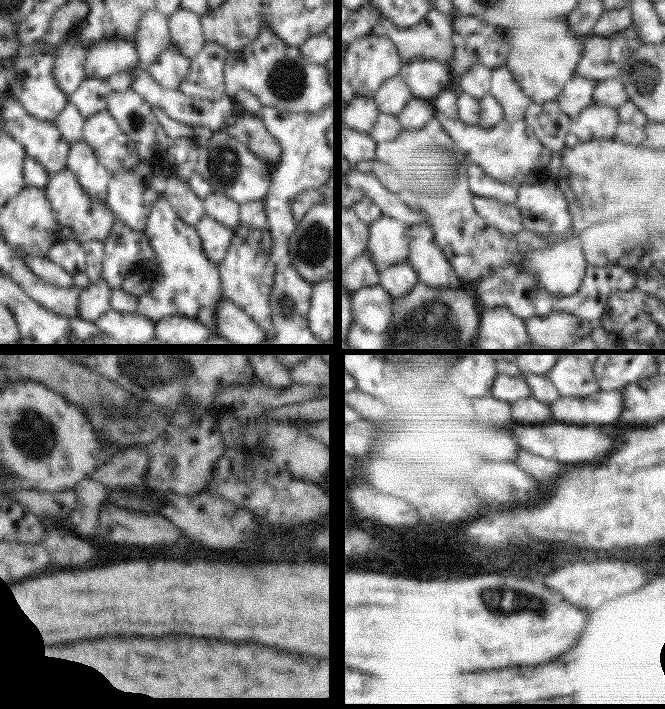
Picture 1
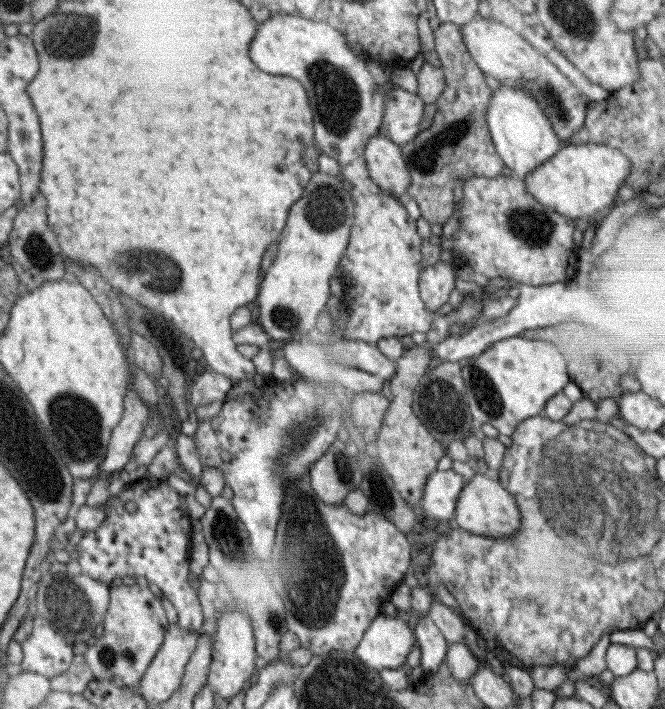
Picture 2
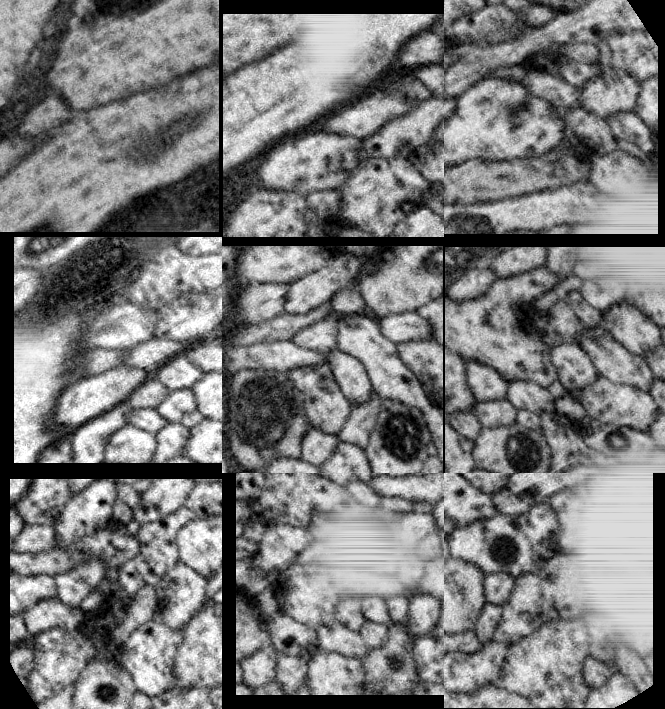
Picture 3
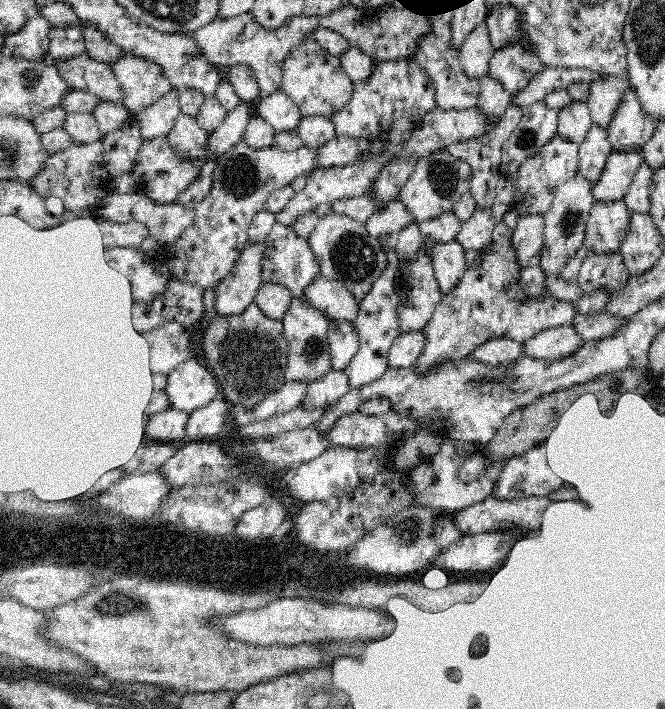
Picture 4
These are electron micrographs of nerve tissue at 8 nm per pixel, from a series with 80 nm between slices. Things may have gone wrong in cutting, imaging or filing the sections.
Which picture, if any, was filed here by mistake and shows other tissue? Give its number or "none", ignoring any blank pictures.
2

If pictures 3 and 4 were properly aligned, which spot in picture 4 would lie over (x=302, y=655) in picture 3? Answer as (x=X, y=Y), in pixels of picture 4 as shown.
(x=121, y=116)

